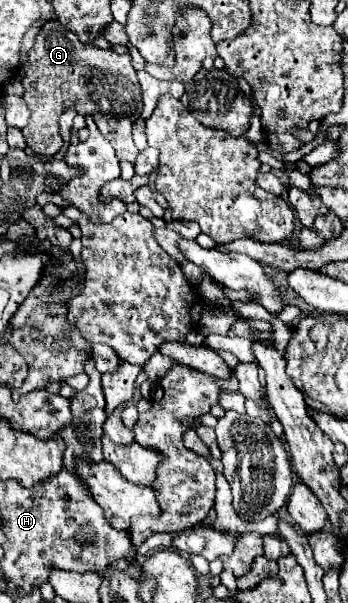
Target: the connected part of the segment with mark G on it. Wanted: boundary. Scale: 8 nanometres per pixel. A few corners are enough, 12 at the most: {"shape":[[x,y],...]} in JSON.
{"shape":[[59,20],[25,64],[29,148],[61,150],[73,100],[133,162],[143,100],[129,54],[83,46]]}

